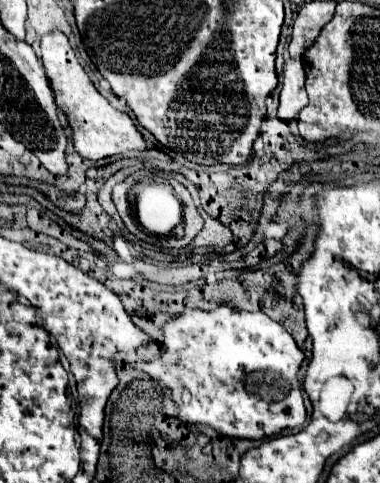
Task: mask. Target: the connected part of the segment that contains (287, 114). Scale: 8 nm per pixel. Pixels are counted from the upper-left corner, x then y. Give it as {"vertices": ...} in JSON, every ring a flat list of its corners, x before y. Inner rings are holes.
{"vertices":[[288,59,282,69,282,91,280,91,280,107,278,107,278,117,284,121,296,119,298,111,308,103,306,91,304,91,304,65,302,61]]}

